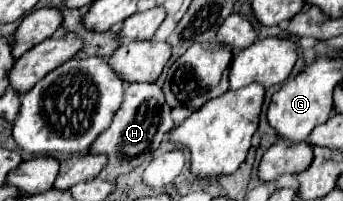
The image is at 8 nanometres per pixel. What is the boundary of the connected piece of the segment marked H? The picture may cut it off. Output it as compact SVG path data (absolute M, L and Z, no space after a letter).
M132 83L124 89L124 101L118 109L118 113L112 119L112 125L100 133L100 137L92 143L90 151L98 155L106 155L108 163L100 177L104 181L116 181L120 175L130 173L138 165L146 163L152 153L160 147L164 135L174 127L174 121L170 117L170 107L164 99L164 93L154 83Z

